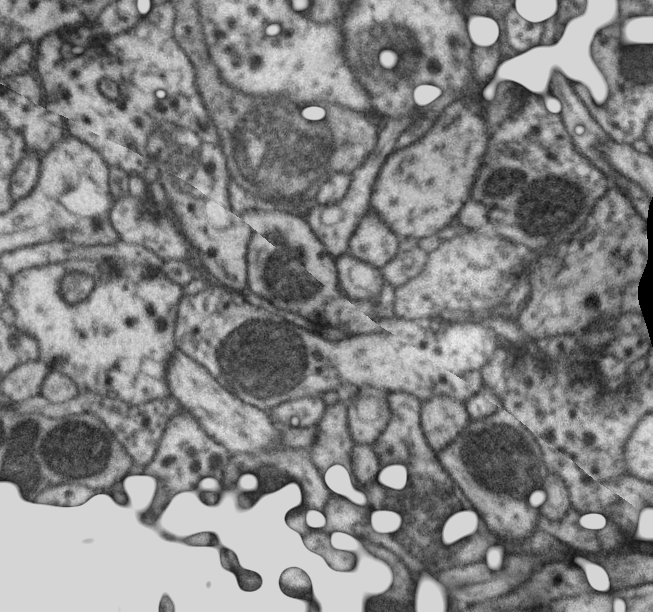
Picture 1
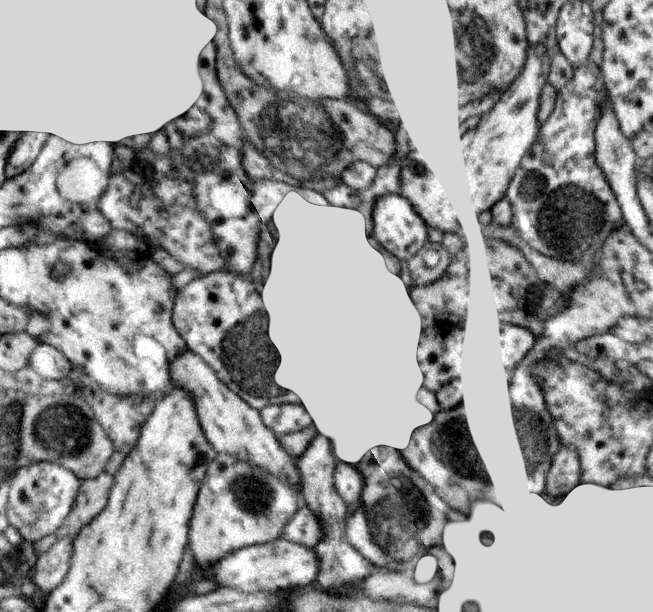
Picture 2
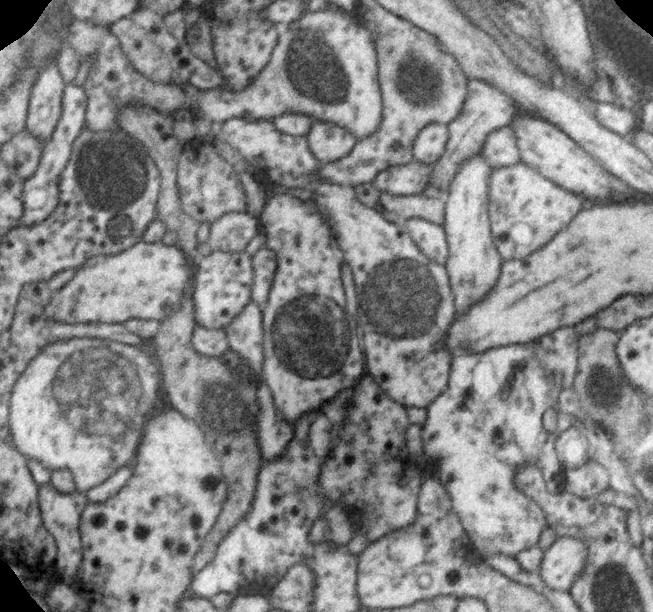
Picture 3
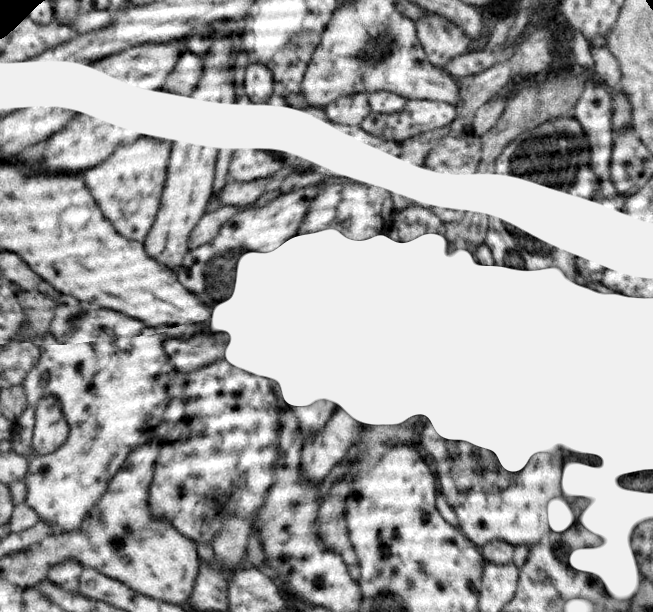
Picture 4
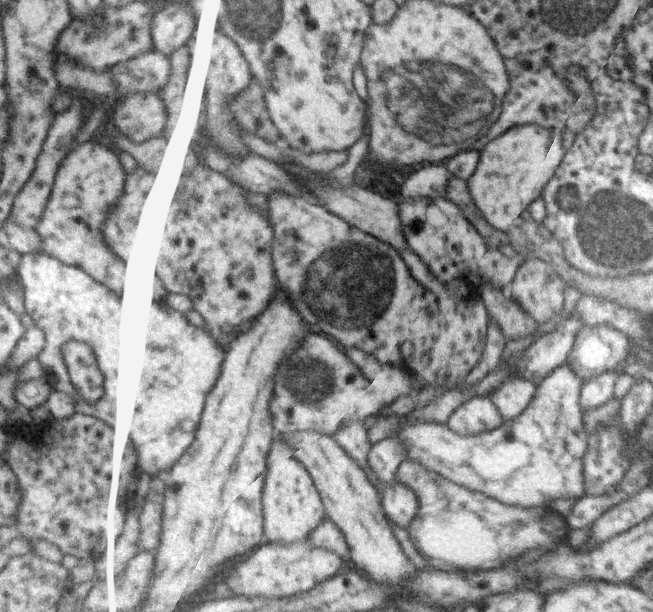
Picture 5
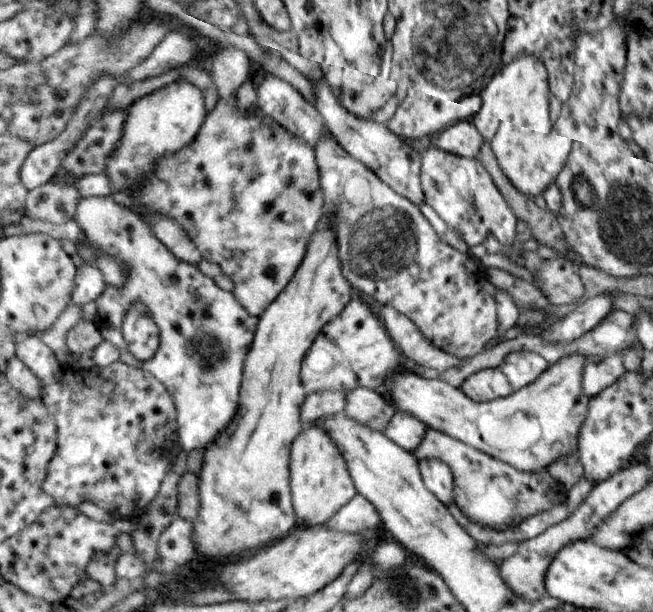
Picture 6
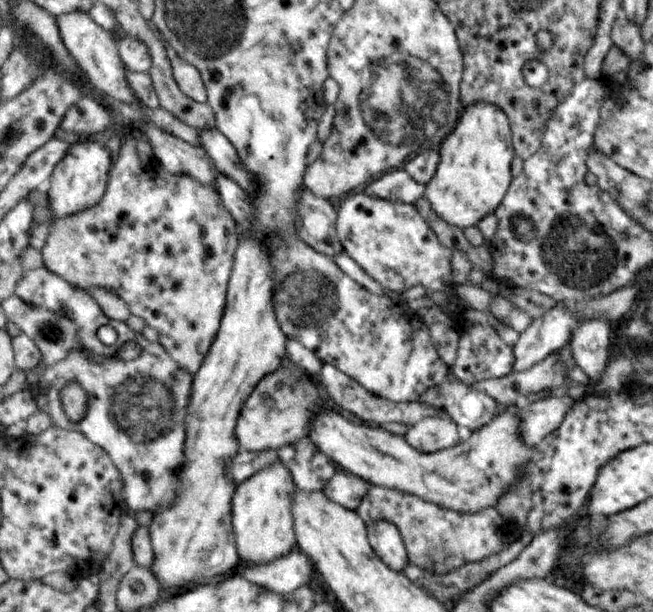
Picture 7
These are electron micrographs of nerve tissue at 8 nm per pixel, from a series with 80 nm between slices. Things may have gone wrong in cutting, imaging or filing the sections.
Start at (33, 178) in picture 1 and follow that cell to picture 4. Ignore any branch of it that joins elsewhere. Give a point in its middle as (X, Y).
(98, 585)

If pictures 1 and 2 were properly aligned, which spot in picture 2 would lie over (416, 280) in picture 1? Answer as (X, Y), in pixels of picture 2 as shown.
(435, 281)

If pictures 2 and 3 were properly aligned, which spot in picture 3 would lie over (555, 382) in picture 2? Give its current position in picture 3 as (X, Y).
(247, 73)

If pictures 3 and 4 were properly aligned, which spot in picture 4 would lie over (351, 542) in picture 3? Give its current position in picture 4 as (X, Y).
(211, 538)

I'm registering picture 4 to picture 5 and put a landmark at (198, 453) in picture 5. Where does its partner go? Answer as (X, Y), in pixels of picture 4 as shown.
(102, 294)

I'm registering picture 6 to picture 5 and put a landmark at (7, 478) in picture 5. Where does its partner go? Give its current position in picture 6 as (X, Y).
(52, 431)

